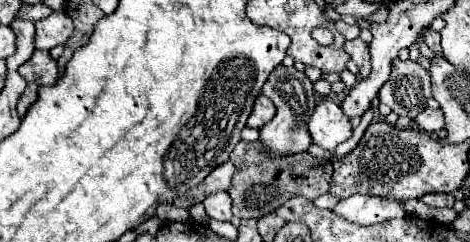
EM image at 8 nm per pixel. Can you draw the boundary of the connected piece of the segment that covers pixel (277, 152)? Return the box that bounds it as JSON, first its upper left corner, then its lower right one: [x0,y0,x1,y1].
[259,64,317,158]

